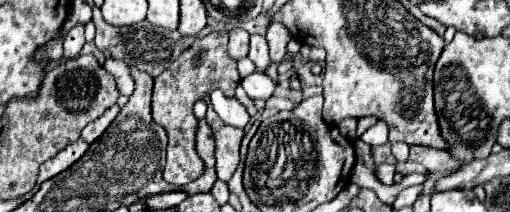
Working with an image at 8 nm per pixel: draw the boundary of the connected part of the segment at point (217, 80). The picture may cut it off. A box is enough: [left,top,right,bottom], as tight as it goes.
[151,31,241,185]

